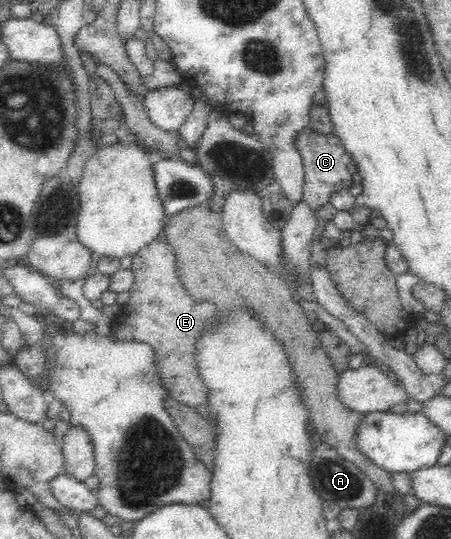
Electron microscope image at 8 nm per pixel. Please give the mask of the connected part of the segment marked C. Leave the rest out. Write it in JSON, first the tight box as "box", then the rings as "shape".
{"box":[297,126,358,210],"shape":[[[308,126],[297,138],[297,147],[302,154],[305,166],[305,185],[302,200],[312,210],[317,210],[328,202],[332,192],[348,190],[354,184],[354,175],[358,173],[356,162],[333,132],[324,135]]]}

